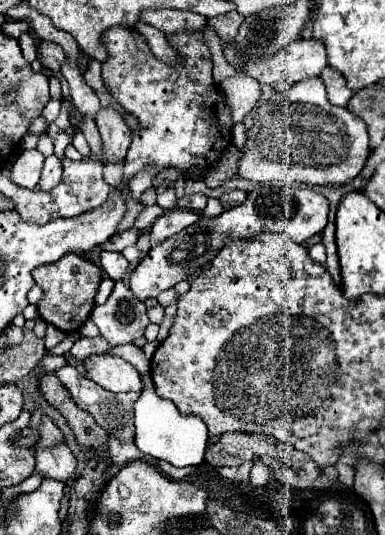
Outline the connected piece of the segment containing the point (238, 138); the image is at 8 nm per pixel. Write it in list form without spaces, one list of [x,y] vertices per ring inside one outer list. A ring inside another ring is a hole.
[[[240,121],[240,123],[236,123],[234,127],[232,127],[234,131],[232,131],[232,143],[242,151],[242,147],[244,147],[244,143],[246,143],[246,131],[244,131],[244,123]]]

